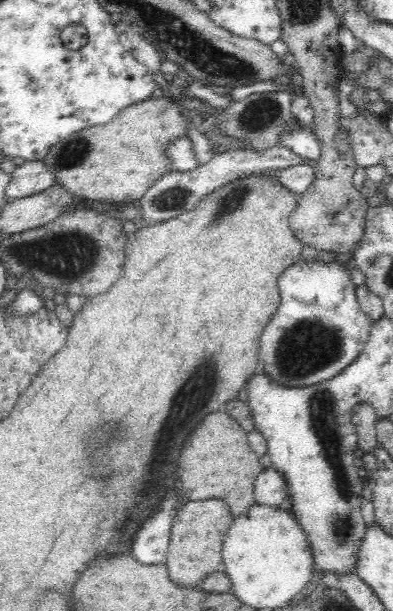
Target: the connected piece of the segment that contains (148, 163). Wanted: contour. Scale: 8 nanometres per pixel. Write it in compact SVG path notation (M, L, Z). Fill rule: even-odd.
M158 93L148 100L133 104L119 114L116 114L107 124L89 127L73 133L67 139L54 144L42 160L45 167L55 176L56 183L74 196L89 198L89 200L109 200L123 203L136 202L145 194L145 191L161 176L174 170L173 164L164 154L168 144L181 135L186 135L187 120L180 103Z

